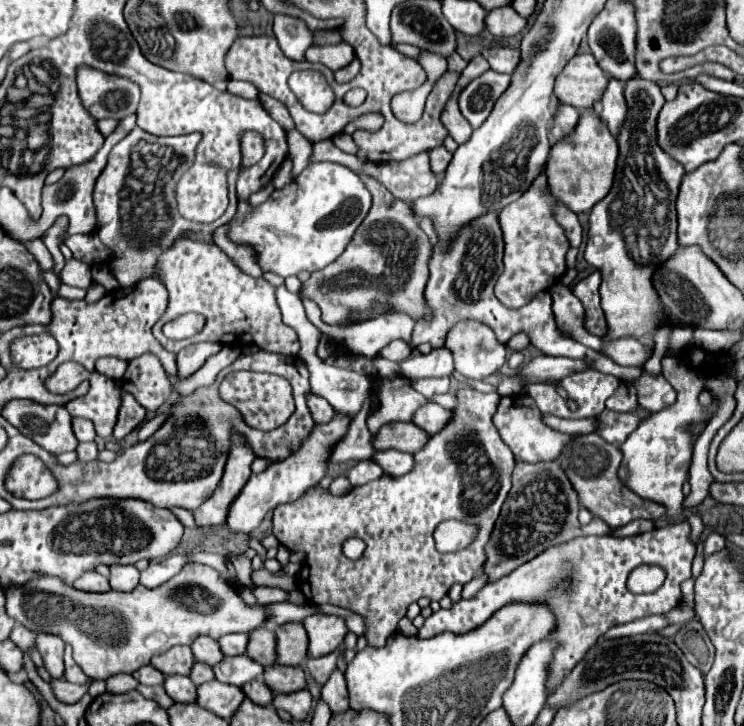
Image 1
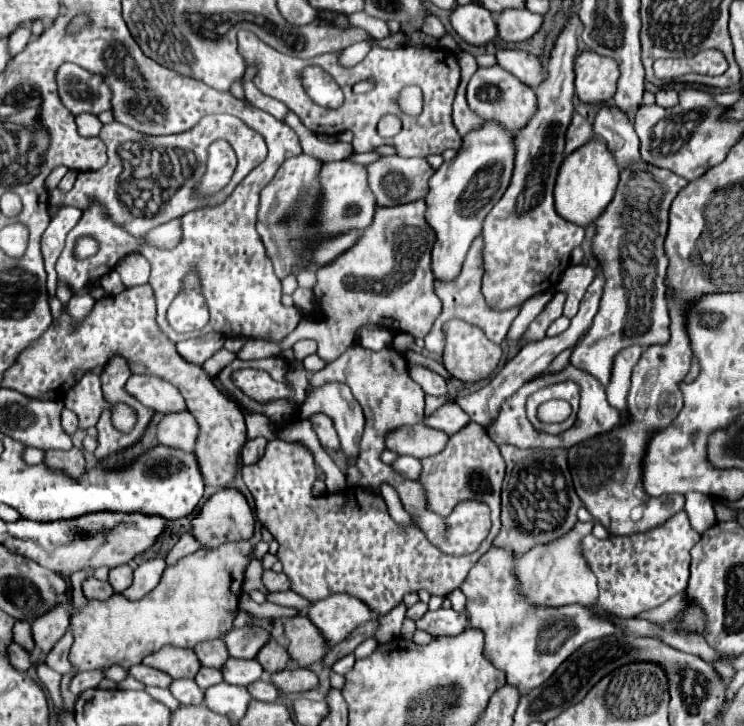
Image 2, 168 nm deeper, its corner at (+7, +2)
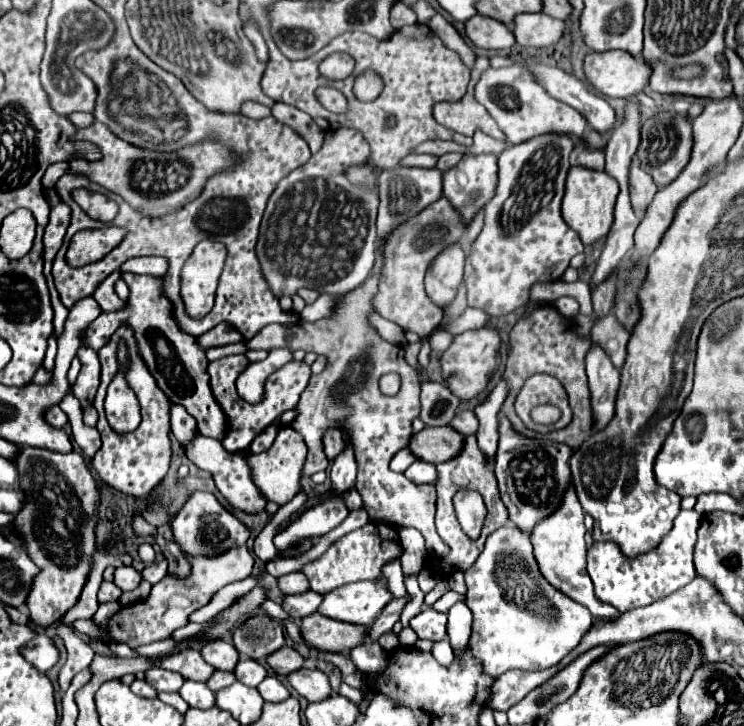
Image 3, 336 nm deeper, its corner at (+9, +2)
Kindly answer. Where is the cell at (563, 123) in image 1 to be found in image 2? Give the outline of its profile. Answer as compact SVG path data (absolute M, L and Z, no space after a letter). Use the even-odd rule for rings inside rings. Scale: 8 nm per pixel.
M575 114L573 120L571 120L571 126L569 126L569 130L567 130L565 154L571 154L573 150L585 146L585 142L589 142L591 138L595 138L595 132L593 132L591 124L589 124L583 116Z

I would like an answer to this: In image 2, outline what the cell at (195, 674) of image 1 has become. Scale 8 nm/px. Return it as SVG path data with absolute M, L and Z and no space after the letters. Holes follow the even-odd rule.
M201 668L197 678L195 678L195 682L199 684L201 690L207 690L209 686L215 686L215 684L223 682L223 674L217 668Z

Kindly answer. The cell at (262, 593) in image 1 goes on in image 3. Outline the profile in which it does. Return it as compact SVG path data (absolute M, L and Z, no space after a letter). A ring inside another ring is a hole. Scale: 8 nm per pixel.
M307 590L307 592L301 592L301 594L287 594L287 596L283 596L283 604L281 606L291 618L299 620L299 618L303 618L307 614L317 612L321 600L323 600L321 594Z

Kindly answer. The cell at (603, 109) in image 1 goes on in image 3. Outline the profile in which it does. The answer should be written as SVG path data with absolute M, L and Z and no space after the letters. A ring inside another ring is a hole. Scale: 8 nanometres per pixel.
M633 156L631 166L629 166L629 196L631 196L631 204L635 208L637 214L643 214L647 204L653 200L657 186L653 182L653 178L641 170L639 166L639 158Z

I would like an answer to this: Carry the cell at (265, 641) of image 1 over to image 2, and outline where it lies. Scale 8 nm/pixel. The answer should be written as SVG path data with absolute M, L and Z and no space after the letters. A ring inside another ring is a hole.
M269 640L269 642L261 648L261 652L257 654L255 660L257 660L267 672L275 674L275 672L287 668L291 656L289 656L289 652L287 652L281 644L277 644L275 640Z

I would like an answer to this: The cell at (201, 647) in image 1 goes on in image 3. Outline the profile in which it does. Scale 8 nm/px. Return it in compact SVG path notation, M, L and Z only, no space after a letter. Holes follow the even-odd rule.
M215 640L211 644L205 644L201 648L201 656L213 668L217 668L217 670L229 670L229 672L235 668L235 664L239 660L239 652L227 640Z

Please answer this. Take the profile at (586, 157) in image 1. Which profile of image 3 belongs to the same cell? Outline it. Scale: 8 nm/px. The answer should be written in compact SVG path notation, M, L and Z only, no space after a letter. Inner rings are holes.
M571 166L565 182L565 196L561 202L561 214L563 220L579 232L583 244L593 244L595 240L607 236L611 224L613 224L613 206L615 198L619 194L619 186L615 184L615 178L607 176L605 170L591 170L581 166Z

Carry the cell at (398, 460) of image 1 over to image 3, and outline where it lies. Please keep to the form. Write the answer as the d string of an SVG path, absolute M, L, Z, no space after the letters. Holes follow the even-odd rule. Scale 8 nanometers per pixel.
M415 460L407 470L405 470L405 476L411 480L411 482L435 482L435 466L429 464L429 462L423 462L423 460Z

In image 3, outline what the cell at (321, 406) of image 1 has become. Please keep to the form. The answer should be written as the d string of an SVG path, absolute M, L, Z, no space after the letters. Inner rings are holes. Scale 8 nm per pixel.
M333 426L323 434L323 446L325 446L325 454L329 460L333 460L343 450L343 440L341 440L339 428Z

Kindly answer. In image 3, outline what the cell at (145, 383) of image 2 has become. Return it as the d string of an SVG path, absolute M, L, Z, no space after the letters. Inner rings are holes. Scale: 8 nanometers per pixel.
M171 402L171 412L169 414L171 414L171 432L181 444L185 444L185 440L195 436L195 430L197 430L195 418L181 404Z

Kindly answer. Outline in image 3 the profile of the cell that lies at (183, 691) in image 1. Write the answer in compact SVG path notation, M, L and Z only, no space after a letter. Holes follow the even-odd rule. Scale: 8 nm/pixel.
M185 680L185 684L179 690L181 698L191 706L191 708L211 708L209 704L215 706L215 696L213 692L203 684L203 682L191 682Z

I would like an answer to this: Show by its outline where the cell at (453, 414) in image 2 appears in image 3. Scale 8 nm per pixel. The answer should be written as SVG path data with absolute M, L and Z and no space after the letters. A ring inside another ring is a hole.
M459 410L453 416L453 420L449 422L449 426L455 428L457 432L461 432L463 436L469 436L469 434L475 434L477 432L479 422L477 422L477 418L475 418L475 414L471 410Z

